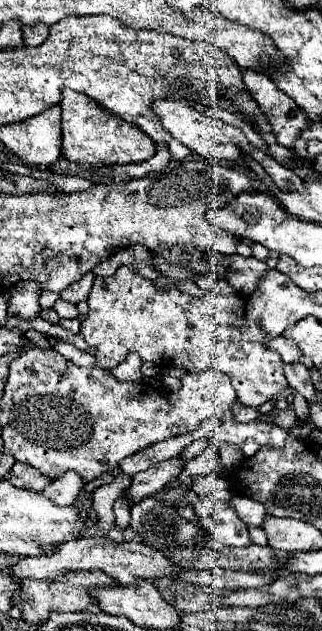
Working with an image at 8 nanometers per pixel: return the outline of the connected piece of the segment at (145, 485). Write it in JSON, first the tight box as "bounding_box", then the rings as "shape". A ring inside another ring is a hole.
{"bounding_box":[126,458,186,504],"shape":[[[170,458],[170,462],[160,462],[158,466],[150,466],[150,470],[134,474],[134,482],[126,496],[132,500],[132,504],[140,502],[146,496],[152,496],[168,486],[170,480],[178,478],[184,470],[186,460],[182,458]]]}

